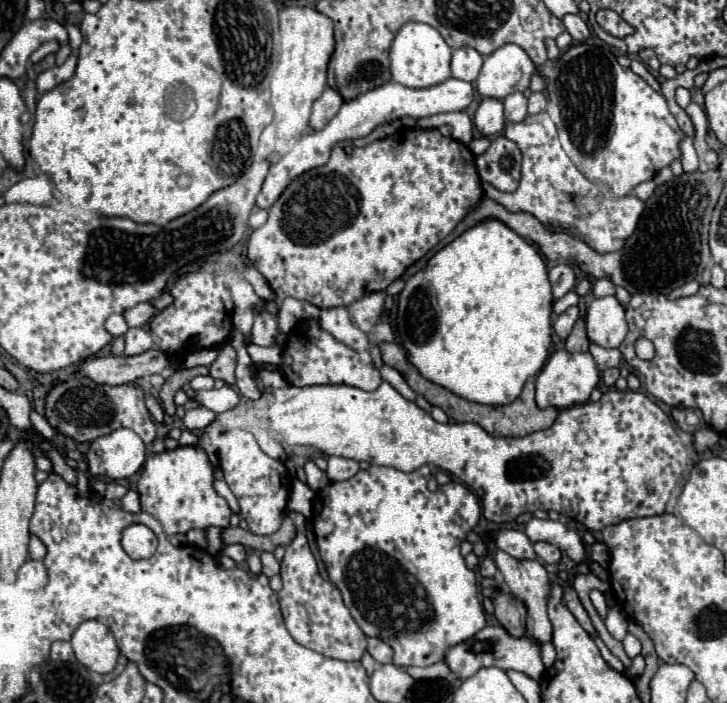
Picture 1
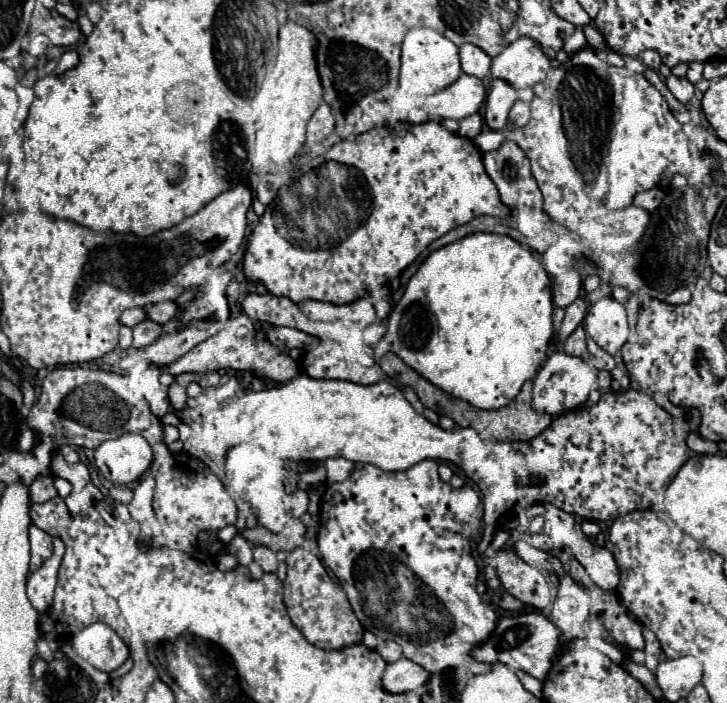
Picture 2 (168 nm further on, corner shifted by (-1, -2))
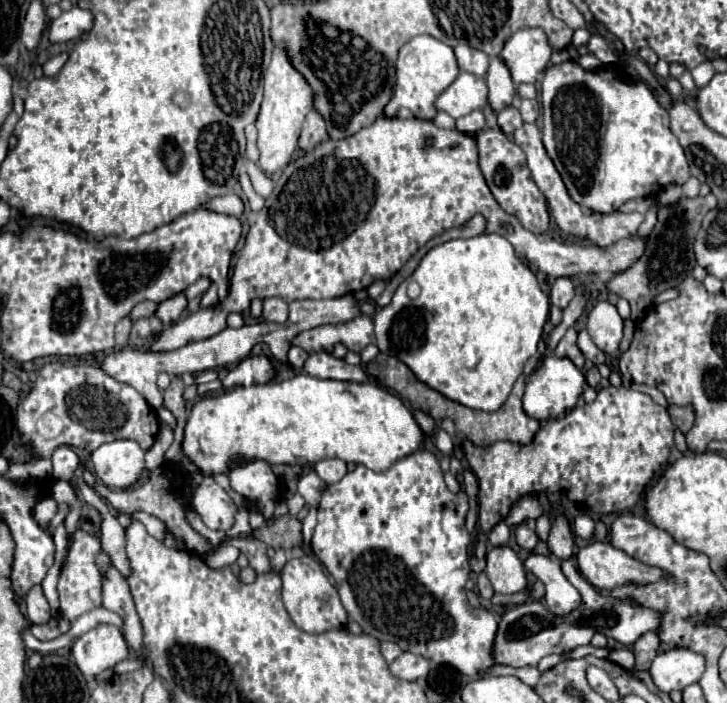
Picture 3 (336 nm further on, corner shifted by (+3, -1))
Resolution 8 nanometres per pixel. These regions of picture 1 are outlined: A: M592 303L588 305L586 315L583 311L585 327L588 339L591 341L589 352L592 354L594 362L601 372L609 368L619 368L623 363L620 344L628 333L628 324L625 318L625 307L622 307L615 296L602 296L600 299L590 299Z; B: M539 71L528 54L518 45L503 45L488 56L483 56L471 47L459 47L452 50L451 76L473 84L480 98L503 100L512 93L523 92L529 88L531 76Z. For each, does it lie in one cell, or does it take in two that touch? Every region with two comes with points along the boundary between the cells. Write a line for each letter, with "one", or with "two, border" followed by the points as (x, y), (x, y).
A: two, border (591, 343), (594, 342), (606, 348), (618, 348)
B: two, border (484, 56), (479, 70), (474, 84)

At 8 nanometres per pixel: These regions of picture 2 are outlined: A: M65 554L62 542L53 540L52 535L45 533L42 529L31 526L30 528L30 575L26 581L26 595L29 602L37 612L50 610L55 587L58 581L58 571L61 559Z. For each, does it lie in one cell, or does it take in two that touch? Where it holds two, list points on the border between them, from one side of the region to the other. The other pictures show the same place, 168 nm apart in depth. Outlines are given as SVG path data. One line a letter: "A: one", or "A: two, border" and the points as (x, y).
A: two, border (54, 540), (51, 543), (50, 556), (30, 572)

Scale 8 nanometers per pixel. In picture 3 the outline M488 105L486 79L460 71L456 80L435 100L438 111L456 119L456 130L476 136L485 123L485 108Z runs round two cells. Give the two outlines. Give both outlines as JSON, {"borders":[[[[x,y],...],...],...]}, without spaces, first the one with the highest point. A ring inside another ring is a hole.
{"borders":[[[[463,71],[434,103],[435,109],[449,114],[453,119],[462,118],[474,110],[485,110],[487,105],[486,79]]],[[[474,110],[470,114],[456,119],[456,130],[471,136],[476,136],[481,129],[488,126],[488,122],[485,123],[485,116],[483,116],[485,113],[485,110]]]]}

